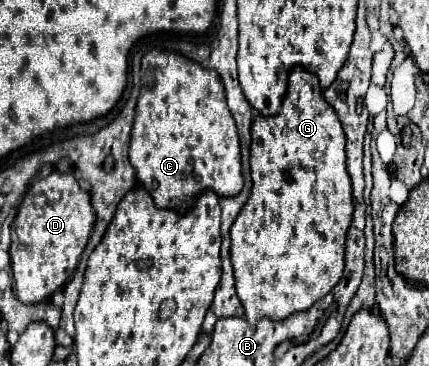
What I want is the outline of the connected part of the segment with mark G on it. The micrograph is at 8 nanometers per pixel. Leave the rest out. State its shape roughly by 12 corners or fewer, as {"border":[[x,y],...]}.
{"border":[[319,79],[259,115],[231,227],[249,323],[343,277],[353,189]]}

